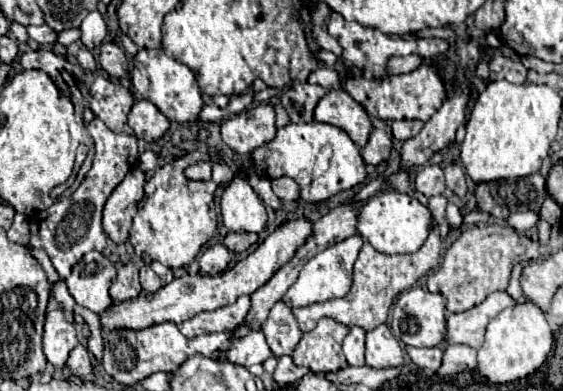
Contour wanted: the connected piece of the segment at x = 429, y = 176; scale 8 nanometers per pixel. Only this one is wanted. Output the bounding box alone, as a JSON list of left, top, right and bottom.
[414,163,446,197]

